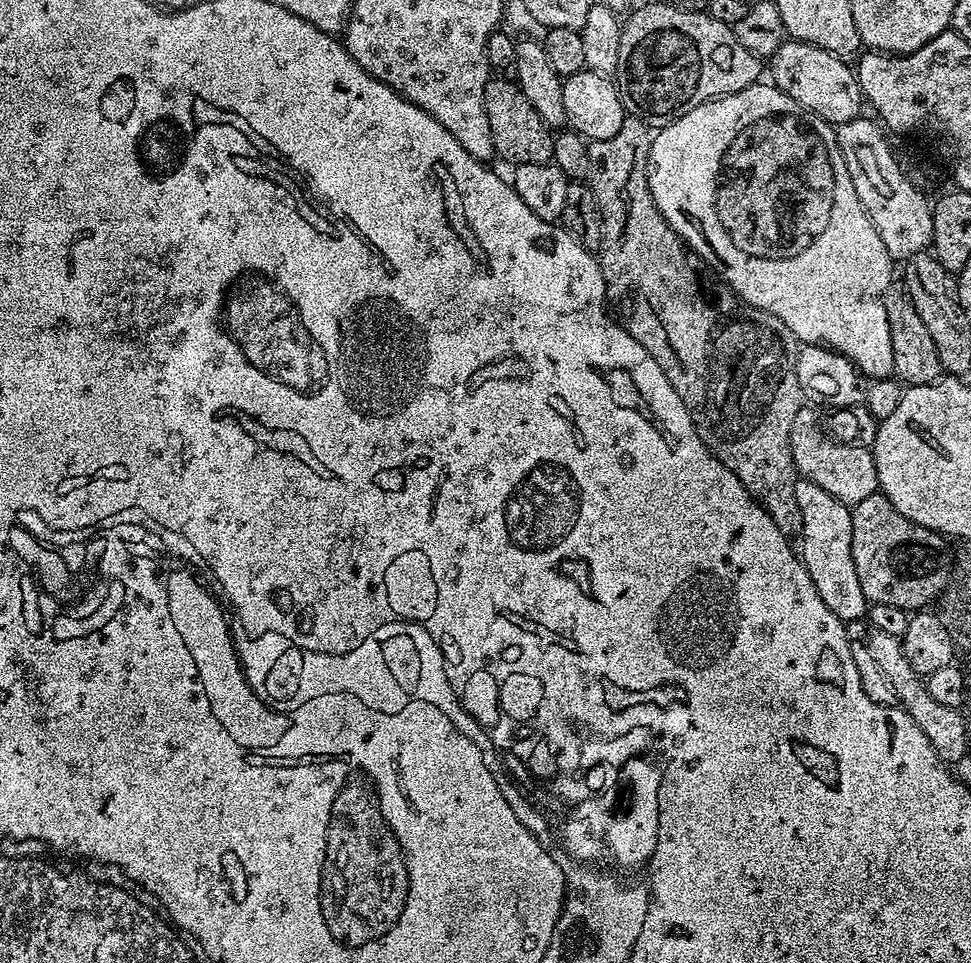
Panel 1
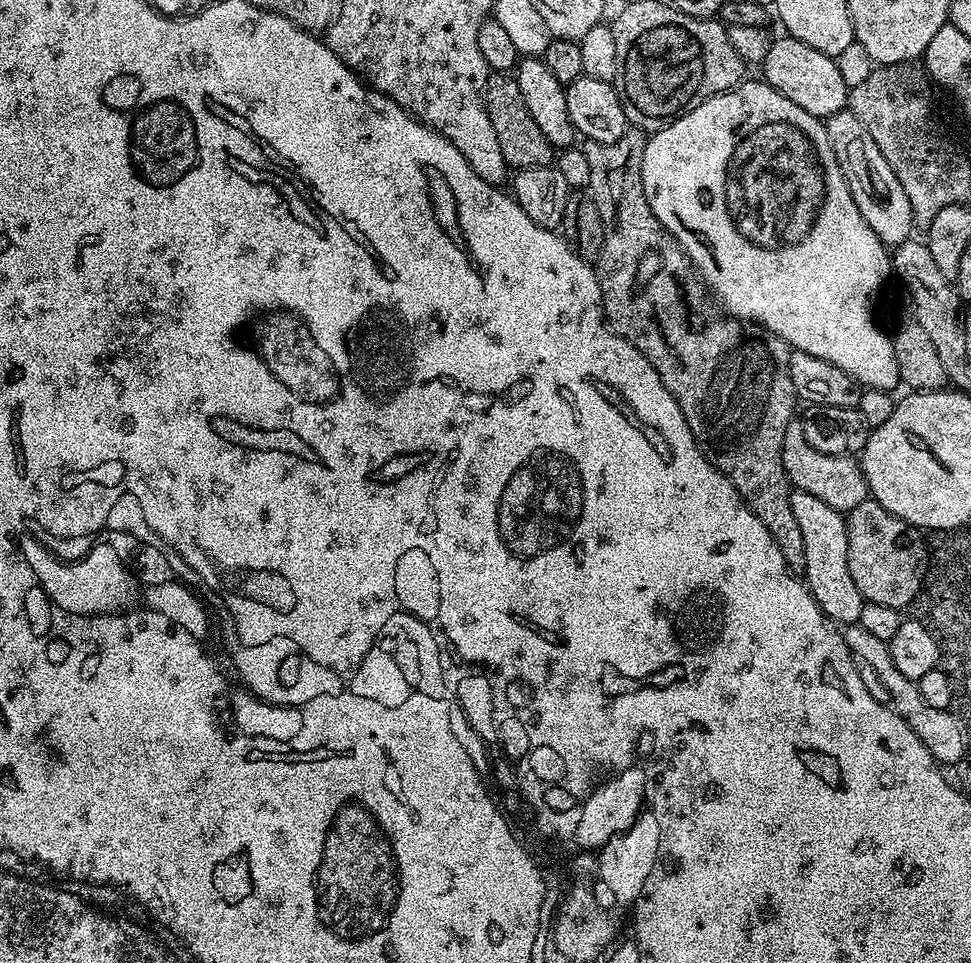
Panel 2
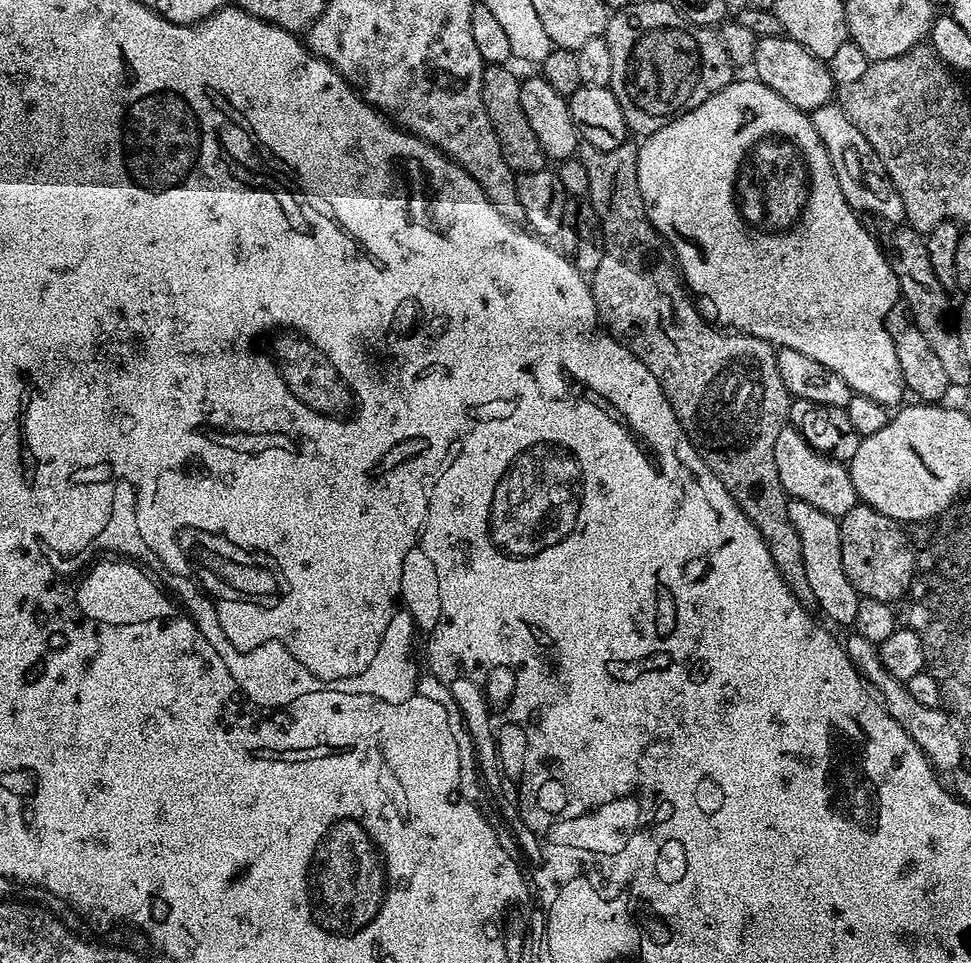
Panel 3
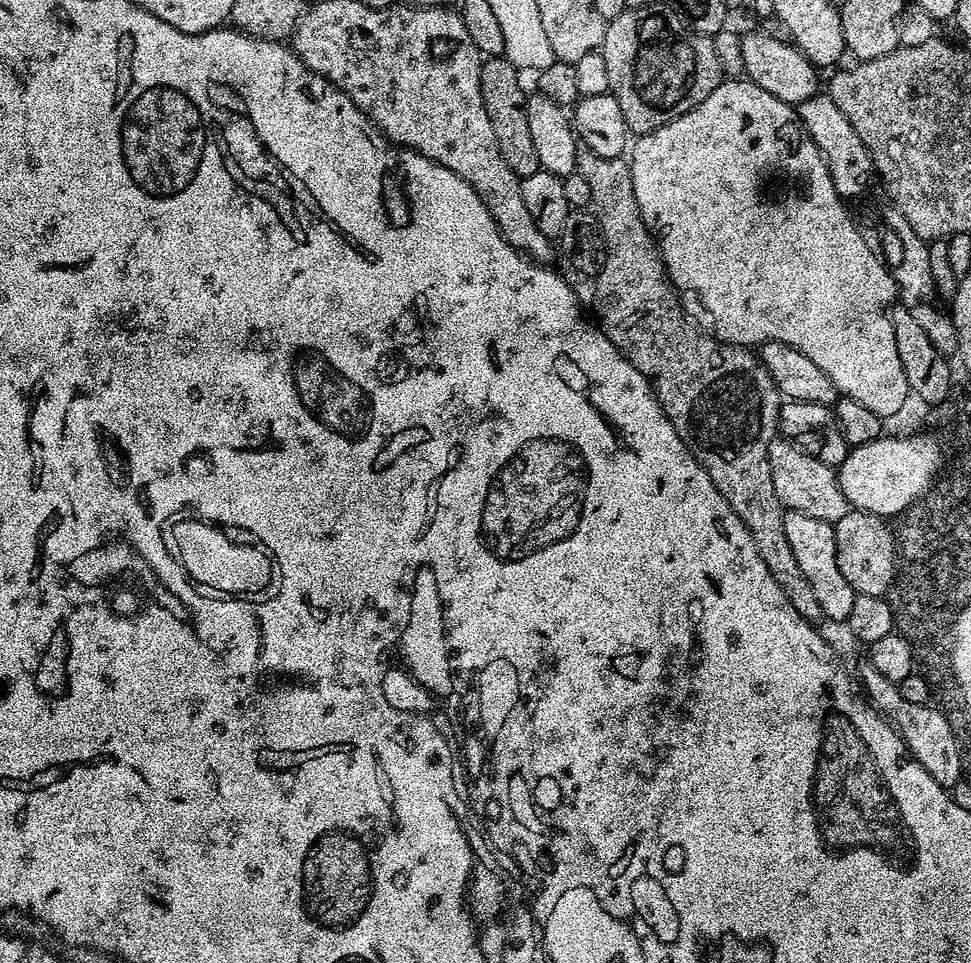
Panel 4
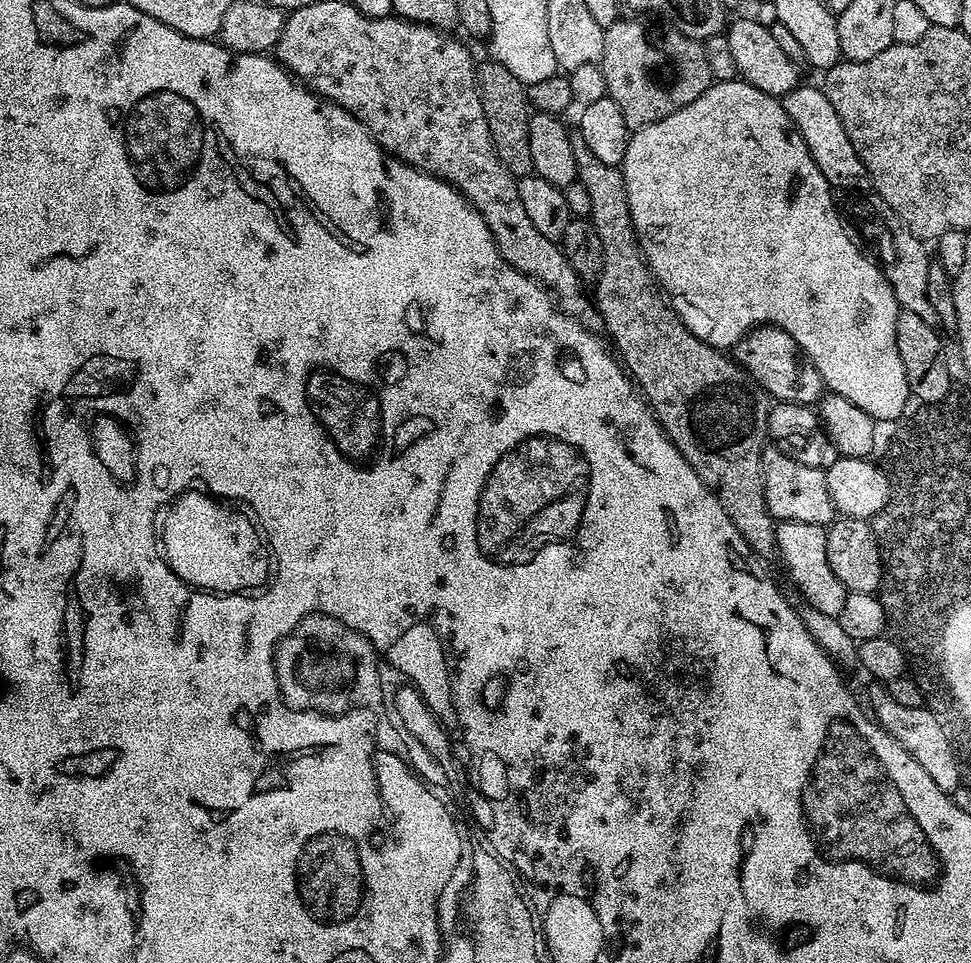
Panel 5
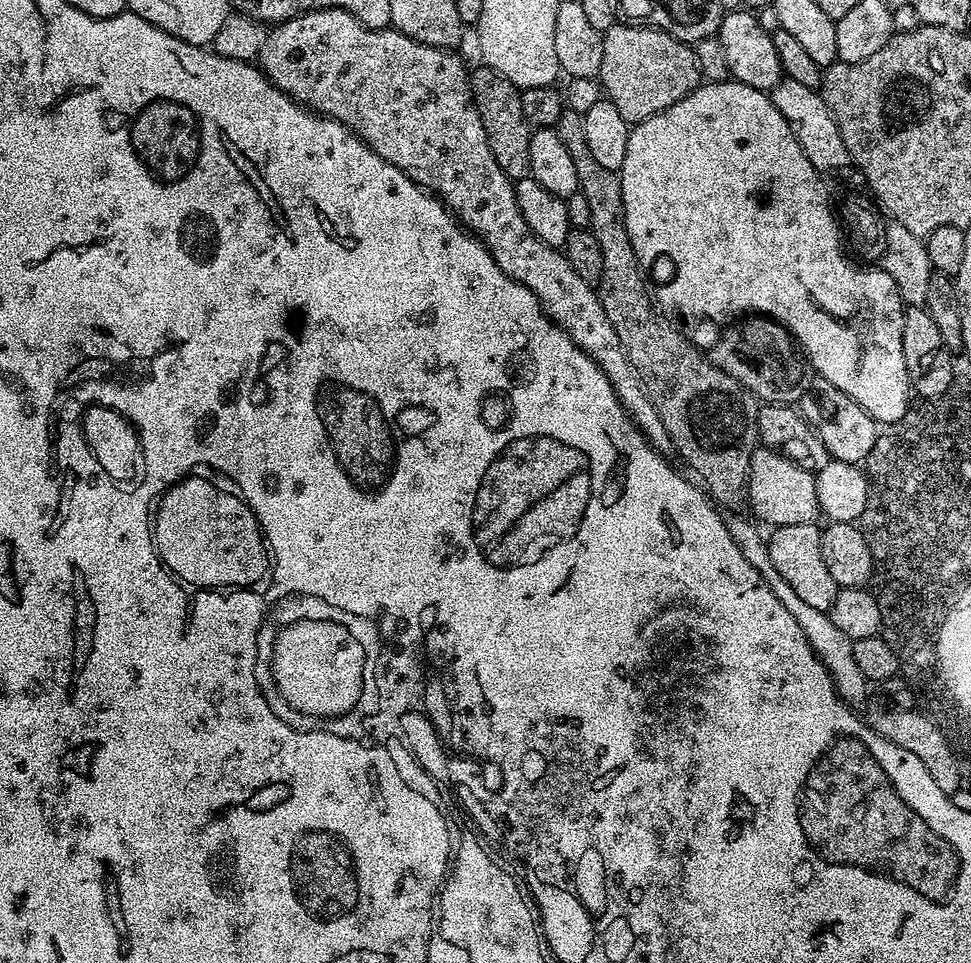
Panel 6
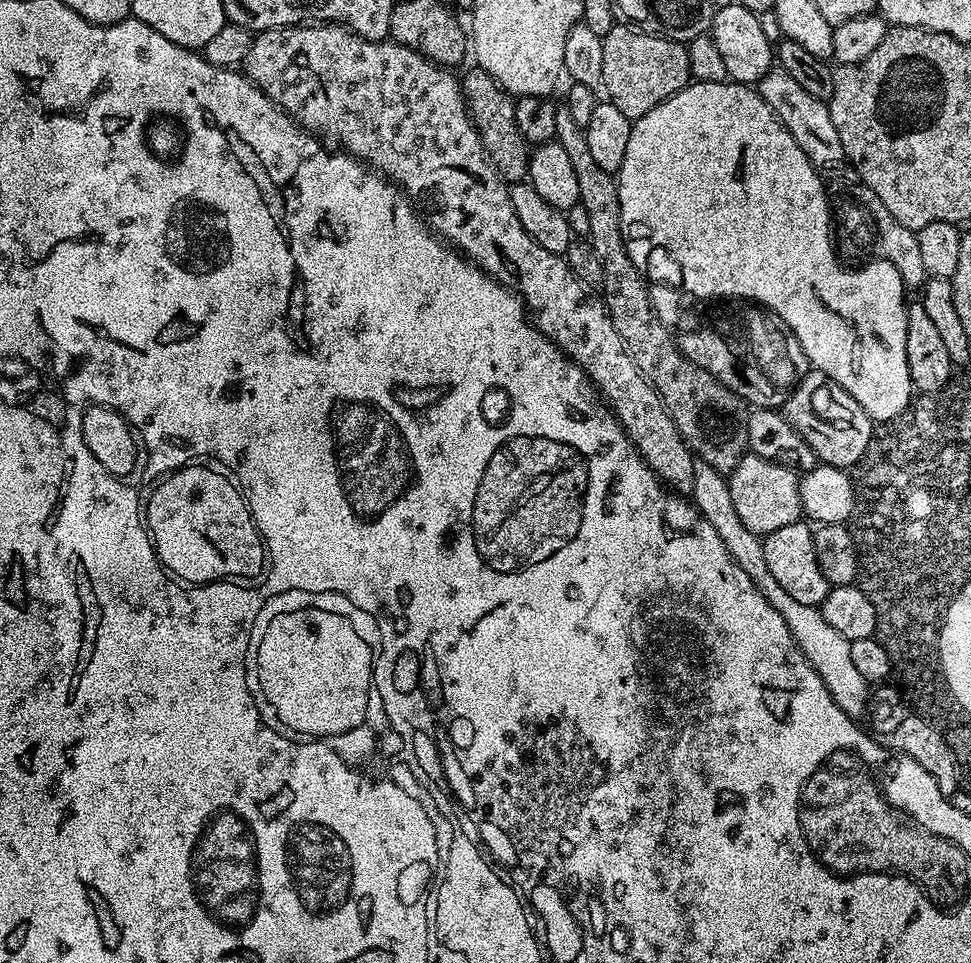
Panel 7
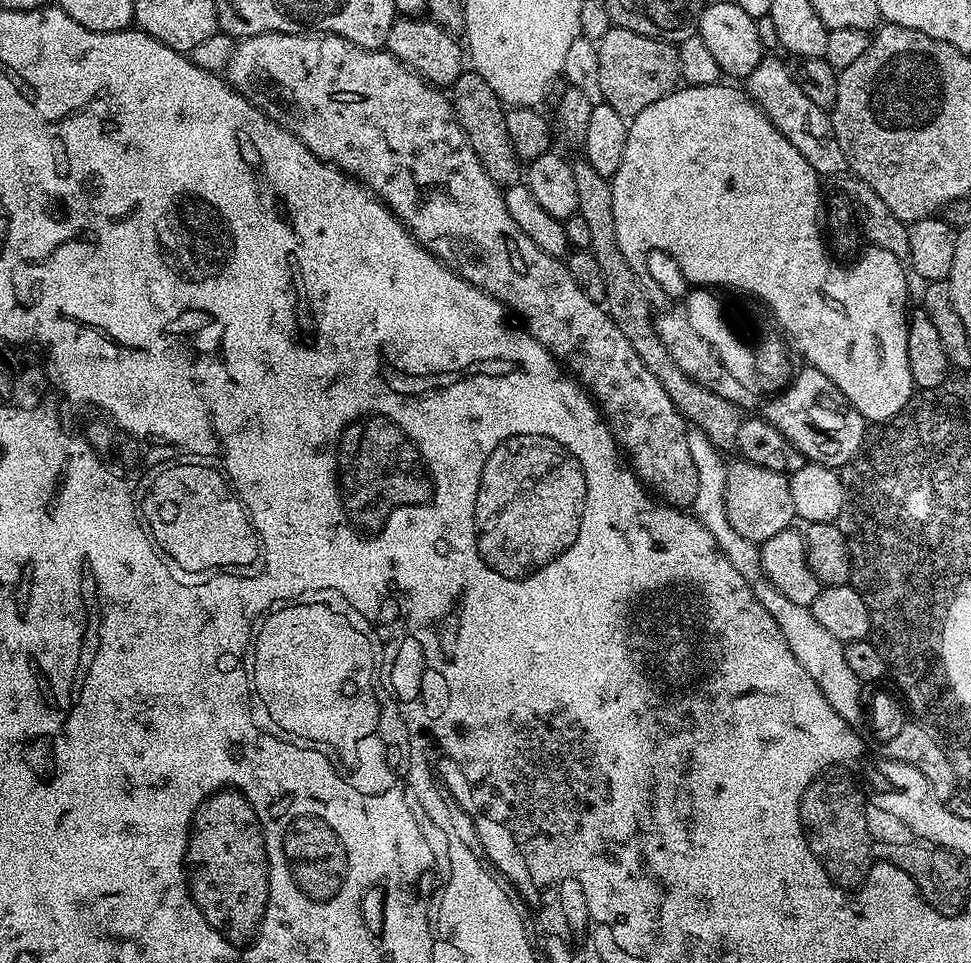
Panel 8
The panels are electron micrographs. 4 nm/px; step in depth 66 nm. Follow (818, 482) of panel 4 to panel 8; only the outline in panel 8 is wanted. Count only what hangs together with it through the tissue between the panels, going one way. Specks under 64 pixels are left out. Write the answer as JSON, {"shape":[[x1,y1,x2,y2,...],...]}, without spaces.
{"shape":[[737,459,728,464,728,477,724,501,726,502,726,518,730,518,730,526,742,534,742,538,750,538,750,542,761,545,774,538,778,530,793,527,797,519,794,502,790,499,788,476,782,472,766,470,762,466,754,466,750,462]]}

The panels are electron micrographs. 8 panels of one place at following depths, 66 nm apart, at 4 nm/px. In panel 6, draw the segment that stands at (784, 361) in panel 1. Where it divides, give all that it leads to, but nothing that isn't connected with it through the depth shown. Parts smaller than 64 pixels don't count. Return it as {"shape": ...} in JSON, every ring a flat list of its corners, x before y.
{"shape":[[565,107,555,130,574,162,579,192,586,194,586,203,590,205,590,231,594,238,598,238,598,246,602,246,598,295,630,366,634,366,644,392,658,410,662,426,666,426,672,439,673,449,677,453,680,451,681,458,704,479,703,487,717,501,743,505,748,491,750,458,760,439,760,404,756,395,750,394,742,382,730,378,730,374,718,370,718,366,714,366,705,353,703,356,701,349,664,315,653,297,652,300,648,297,648,288,640,273,642,265,626,234,619,175,606,170,606,166,601,166,594,154,590,154,584,114]]}

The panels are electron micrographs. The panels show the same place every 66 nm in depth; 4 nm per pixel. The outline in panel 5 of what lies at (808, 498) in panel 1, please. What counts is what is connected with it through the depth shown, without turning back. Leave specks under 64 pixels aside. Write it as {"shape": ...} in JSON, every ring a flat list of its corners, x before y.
{"shape":[[782,520,776,526,776,551,778,560,784,563,790,579,796,583,805,603,822,614,839,616,849,591,838,582,834,570,830,570,830,561,826,558,826,528,814,522,794,522]]}

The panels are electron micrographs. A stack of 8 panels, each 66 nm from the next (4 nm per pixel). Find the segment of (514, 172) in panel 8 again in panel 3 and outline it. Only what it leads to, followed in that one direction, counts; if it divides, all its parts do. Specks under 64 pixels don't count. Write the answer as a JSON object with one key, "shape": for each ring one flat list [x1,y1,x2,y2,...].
{"shape":[[489,64,482,74,482,102,486,106,486,114,490,114,490,122,494,126,494,134,498,134,498,146,502,150,502,158,506,158,506,166,510,166,513,172,523,174,525,172,537,172,546,167,546,157,542,146,538,142,538,134,526,122,526,113,522,111,522,94,520,93,521,77,516,77,511,72,511,67,503,64]]}

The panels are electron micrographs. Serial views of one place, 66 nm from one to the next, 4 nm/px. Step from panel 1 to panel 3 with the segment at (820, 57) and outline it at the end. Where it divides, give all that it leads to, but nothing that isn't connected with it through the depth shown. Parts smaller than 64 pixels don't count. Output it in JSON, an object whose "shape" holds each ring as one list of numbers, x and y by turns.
{"shape":[[788,36,759,37,750,68,751,71,756,71,753,72,755,79,770,86,774,94,782,94,782,98,786,98,790,106,801,108,803,112,811,114,815,108,833,99,832,72,828,69,831,67]]}

